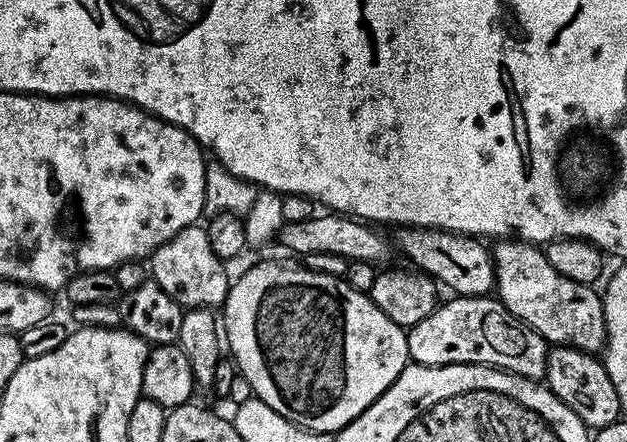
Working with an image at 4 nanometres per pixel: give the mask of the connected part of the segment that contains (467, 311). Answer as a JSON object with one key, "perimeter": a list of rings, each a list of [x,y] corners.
{"perimeter":[[[454,296],[449,300],[451,302],[443,301],[435,306],[432,313],[424,316],[424,320],[406,330],[406,352],[411,363],[420,366],[493,366],[495,370],[507,370],[510,374],[519,374],[525,378],[545,379],[548,353],[546,339],[541,338],[526,322],[520,321],[501,300],[494,296]]]}

